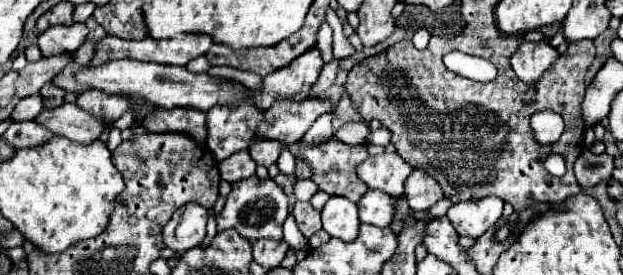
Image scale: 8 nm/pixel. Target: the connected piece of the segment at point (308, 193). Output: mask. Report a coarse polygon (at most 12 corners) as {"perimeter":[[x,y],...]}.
{"perimeter":[[297,180],[295,198],[311,200],[319,188],[313,180]]}

